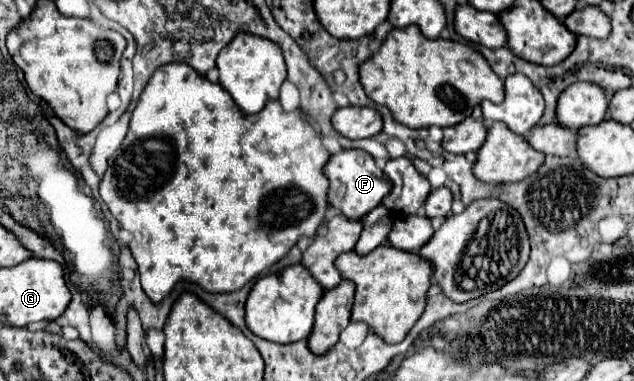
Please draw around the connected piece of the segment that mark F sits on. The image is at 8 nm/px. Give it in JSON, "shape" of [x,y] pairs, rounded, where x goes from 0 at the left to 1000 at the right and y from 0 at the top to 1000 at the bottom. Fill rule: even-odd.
{"shape":[[[541,394],[525,404],[513,436],[513,462],[519,467],[519,535],[535,546],[547,572],[573,572],[582,551],[588,551],[617,499],[614,462],[591,430],[591,415],[576,394]],[[538,493],[538,514],[535,514]]]}

